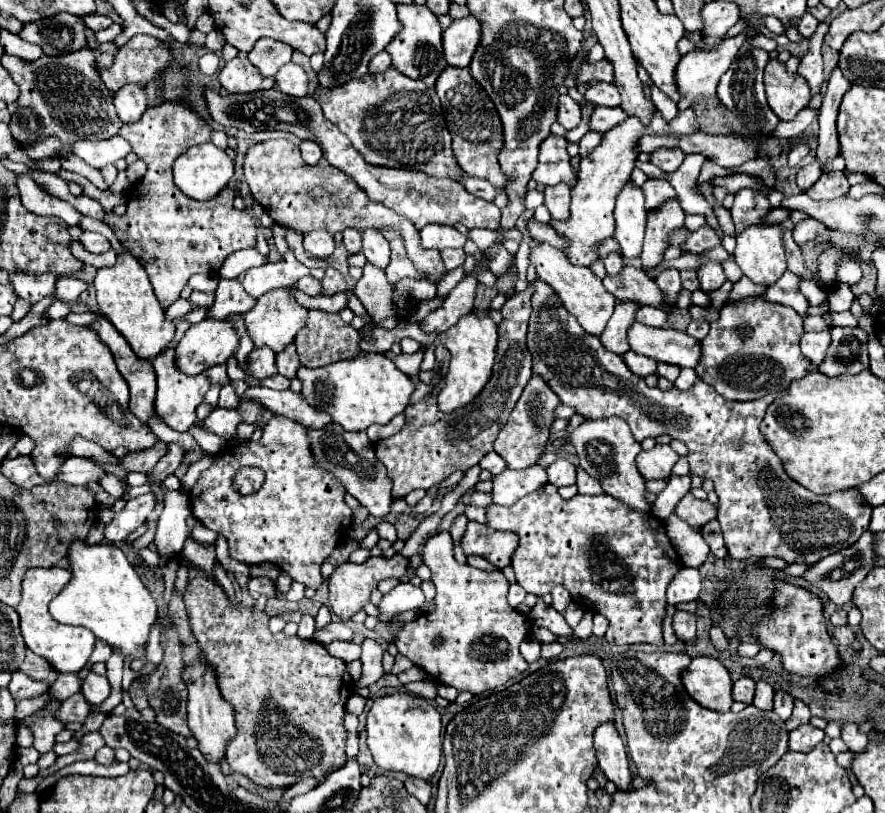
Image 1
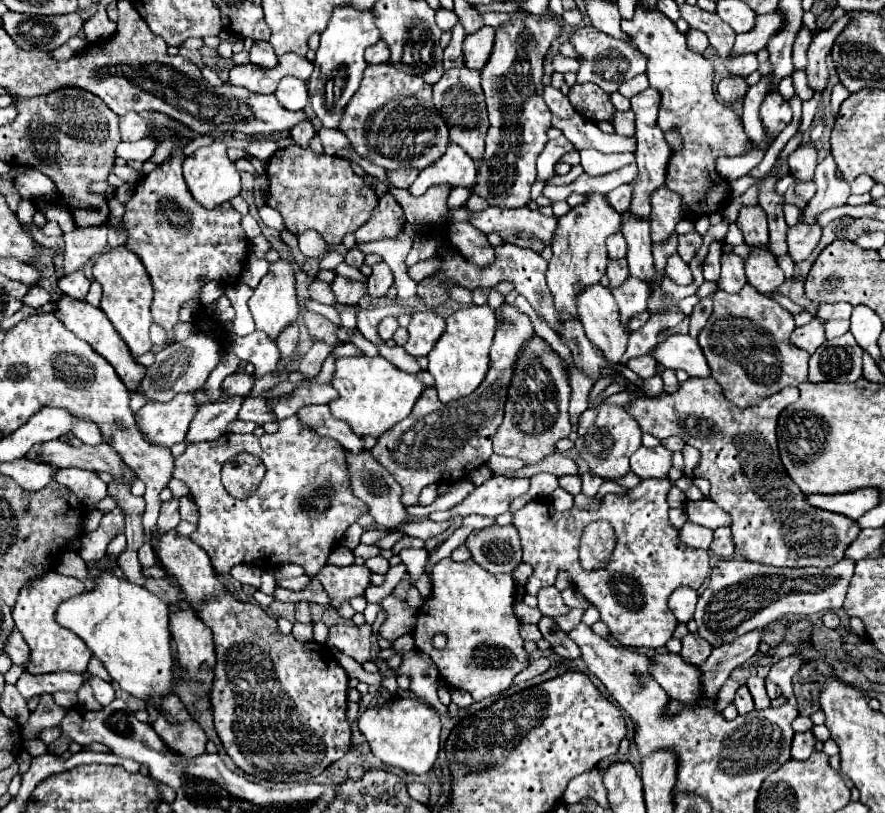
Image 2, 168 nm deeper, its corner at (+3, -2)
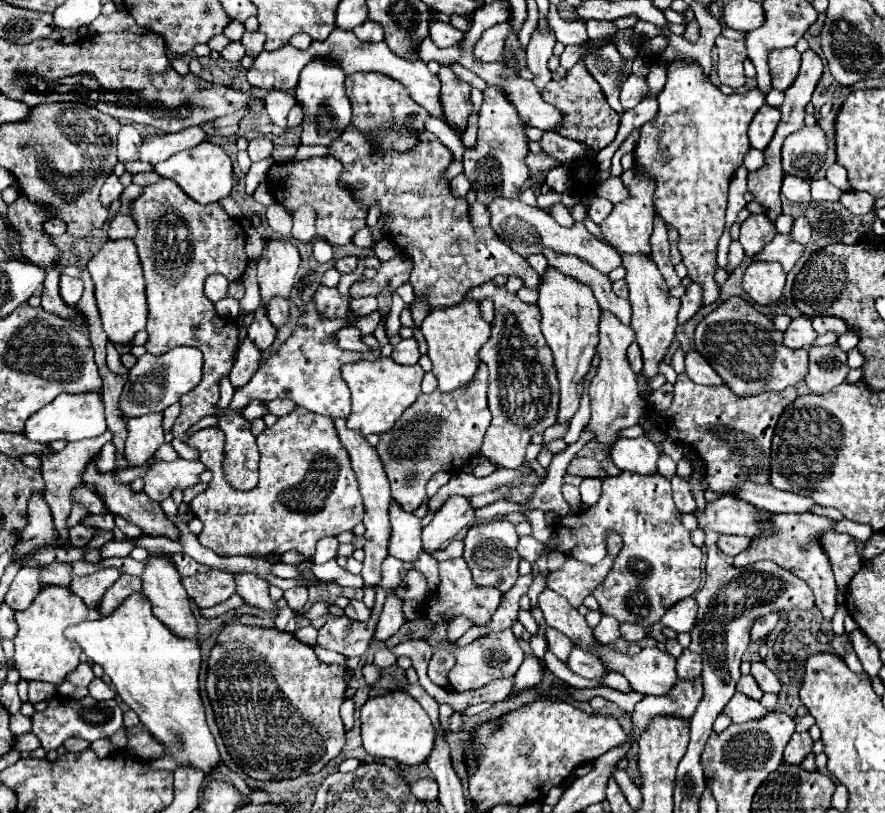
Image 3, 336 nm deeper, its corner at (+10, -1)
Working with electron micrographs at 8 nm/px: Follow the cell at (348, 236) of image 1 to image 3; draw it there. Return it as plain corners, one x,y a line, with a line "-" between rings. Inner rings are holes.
342,257
334,265
340,273
354,273
358,269
358,259
356,257

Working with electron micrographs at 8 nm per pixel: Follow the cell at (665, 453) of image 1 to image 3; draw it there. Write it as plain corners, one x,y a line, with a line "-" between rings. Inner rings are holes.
648,437
620,439
610,449
610,459
620,471
638,475
654,475
658,461
658,447

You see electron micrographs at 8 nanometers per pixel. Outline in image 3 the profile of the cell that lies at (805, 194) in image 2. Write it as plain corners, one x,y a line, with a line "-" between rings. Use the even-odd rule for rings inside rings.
786,175
782,183
782,195
792,203
808,203
810,201
810,181

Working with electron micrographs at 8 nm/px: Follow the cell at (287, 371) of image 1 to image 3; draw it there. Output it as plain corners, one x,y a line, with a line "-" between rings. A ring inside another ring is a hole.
272,297
268,303
268,317
276,327
282,327
282,323
288,317
288,299

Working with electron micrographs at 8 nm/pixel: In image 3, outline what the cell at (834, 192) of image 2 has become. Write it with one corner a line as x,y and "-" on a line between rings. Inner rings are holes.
798,217
796,221
794,221
794,227
792,227
792,233
790,233
790,237
794,239
794,241
798,241
800,245
806,245
808,241
810,241
810,225
808,225
808,221
804,219
804,217

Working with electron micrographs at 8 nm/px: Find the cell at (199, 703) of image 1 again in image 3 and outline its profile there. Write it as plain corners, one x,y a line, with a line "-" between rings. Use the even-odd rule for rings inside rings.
150,553
148,559
146,559
146,567
144,567
140,579
142,579
142,593
152,603
154,615
168,629
172,629
176,635
196,639
196,635
198,635
196,619
194,619
192,611
190,611
190,599
188,599
186,589
180,583
180,573
178,573
174,561
168,555
164,555
164,553

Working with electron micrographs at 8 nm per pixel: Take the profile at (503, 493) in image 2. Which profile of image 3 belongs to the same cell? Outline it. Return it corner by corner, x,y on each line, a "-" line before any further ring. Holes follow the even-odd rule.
450,497
442,509
436,513
430,525
422,531
422,547
428,555
442,549
444,543
458,535
460,529
468,527
468,523
474,523
474,509
468,503
466,497

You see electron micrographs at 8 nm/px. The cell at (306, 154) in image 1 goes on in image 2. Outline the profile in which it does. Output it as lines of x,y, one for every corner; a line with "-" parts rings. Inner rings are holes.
303,122
301,126
295,126
295,128
291,130
293,142
295,142
297,146
301,146
301,148
309,148
309,142
311,142
313,136
315,136
315,128
313,128
309,122

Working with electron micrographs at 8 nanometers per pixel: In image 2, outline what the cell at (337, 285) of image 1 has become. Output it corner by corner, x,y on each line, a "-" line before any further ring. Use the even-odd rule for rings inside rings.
335,276
335,280
331,282
331,290
341,304
357,304
357,300
367,292
361,282
353,282
343,276

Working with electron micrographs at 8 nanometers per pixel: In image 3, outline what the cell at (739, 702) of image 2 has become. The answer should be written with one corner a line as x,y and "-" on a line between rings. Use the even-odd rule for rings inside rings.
736,693
728,705
724,707
724,713
734,721
734,723
744,723
744,721
754,721
766,717
770,711
760,703
752,701
750,697
744,697
744,693

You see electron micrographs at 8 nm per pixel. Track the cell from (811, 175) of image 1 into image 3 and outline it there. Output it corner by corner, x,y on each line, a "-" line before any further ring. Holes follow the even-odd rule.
806,125
790,137
782,147
782,165
786,175
812,179
826,159
828,139
822,127

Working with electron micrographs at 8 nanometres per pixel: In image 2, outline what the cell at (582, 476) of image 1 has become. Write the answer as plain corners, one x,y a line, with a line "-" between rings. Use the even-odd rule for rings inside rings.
585,472
583,476
581,476
581,480
583,480
583,494
585,496
595,496
597,492
599,492
599,486
603,484
603,478
599,478
599,476
595,476
595,474
591,474
591,472

